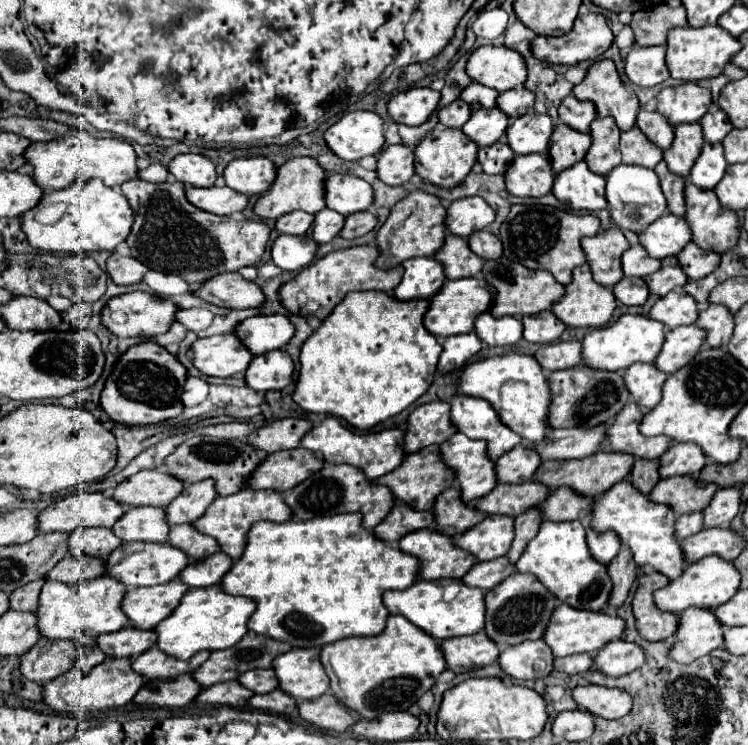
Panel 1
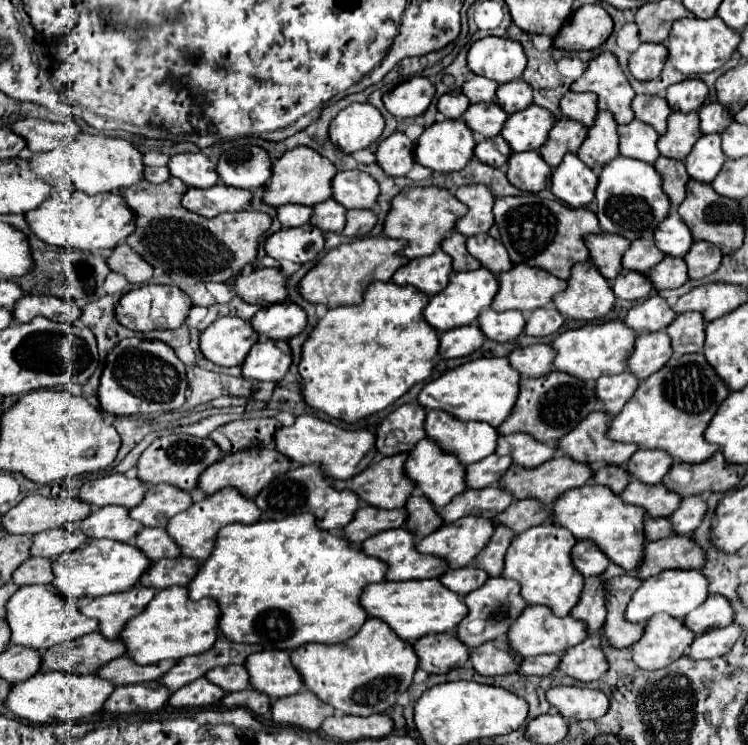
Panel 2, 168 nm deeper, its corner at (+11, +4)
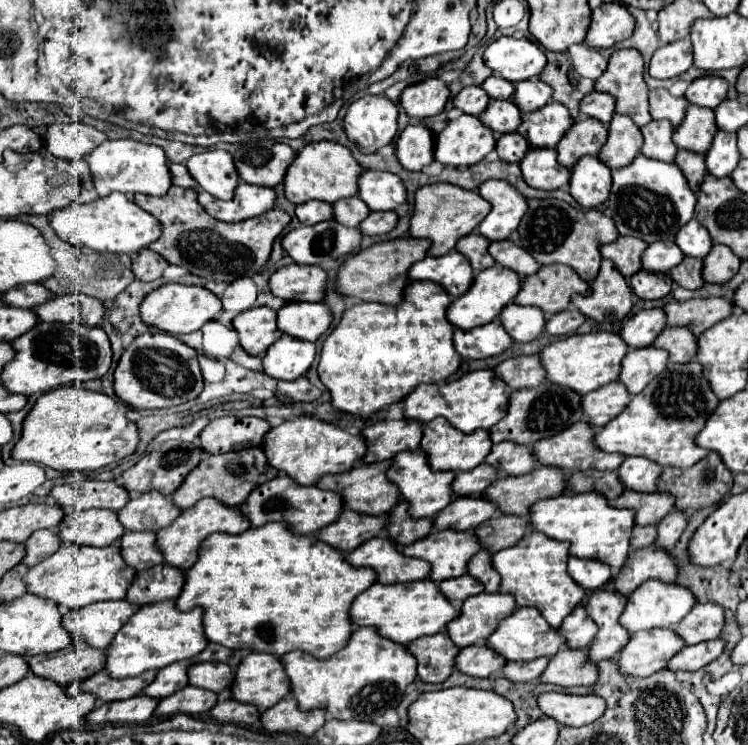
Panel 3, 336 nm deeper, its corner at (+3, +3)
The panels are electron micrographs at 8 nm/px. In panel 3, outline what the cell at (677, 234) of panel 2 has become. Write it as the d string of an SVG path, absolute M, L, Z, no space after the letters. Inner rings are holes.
M692 219L678 231L676 245L682 249L682 253L686 257L706 257L714 243L710 239L708 229L704 229L704 225L700 225L696 219Z

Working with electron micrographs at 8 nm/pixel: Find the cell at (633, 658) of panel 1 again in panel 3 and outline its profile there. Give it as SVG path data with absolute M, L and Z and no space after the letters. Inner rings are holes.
M560 649L552 655L546 671L540 675L540 683L552 683L560 687L592 685L598 679L598 667L588 663L586 649Z

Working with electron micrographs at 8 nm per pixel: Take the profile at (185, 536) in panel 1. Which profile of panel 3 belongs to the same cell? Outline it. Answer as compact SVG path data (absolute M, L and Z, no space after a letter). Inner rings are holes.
M126 531L118 541L120 553L128 565L136 571L150 569L154 565L160 565L162 553L156 549L156 533L132 533Z

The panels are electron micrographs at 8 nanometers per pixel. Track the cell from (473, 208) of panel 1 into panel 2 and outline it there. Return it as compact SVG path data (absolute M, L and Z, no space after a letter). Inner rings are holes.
M468 184L460 186L454 194L462 204L468 206L468 214L462 216L456 222L456 230L462 236L474 236L474 234L484 234L490 230L494 224L494 196L484 184Z

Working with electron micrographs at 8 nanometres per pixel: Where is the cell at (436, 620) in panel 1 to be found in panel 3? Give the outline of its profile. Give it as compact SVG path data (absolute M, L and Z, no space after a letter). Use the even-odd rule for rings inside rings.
M428 579L412 583L396 583L396 585L374 583L366 591L362 591L350 607L350 621L354 625L374 627L380 637L386 637L400 645L408 645L416 637L440 633L456 617L458 609L440 593L438 585Z

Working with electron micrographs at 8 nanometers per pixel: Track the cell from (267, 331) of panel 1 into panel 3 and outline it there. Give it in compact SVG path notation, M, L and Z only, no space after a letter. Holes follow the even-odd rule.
M286 303L278 311L278 327L304 341L316 341L328 331L332 319L332 309L326 303Z

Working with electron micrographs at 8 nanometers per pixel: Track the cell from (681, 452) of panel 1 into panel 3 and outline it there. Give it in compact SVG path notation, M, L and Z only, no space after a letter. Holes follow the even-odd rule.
M626 457L618 469L620 483L630 491L656 491L656 483L662 469L660 465L652 465L644 457Z

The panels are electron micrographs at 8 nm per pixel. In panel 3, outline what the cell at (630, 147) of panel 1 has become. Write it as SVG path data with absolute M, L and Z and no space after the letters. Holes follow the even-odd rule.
M660 119L660 121L652 121L644 125L642 127L642 135L644 135L642 155L672 163L678 151L672 141L672 133L674 133L674 125L668 119Z

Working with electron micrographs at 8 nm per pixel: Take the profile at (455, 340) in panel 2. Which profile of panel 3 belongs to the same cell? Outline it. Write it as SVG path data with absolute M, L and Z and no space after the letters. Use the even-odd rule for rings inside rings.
M492 321L492 325L482 325L480 329L454 331L454 345L462 357L472 359L488 359L504 353L512 345L512 337L500 325L500 321Z

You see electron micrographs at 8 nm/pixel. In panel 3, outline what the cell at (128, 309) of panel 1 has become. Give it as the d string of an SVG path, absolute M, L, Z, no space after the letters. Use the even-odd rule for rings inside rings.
M178 283L162 285L160 289L152 291L140 305L140 315L146 323L172 335L198 331L204 323L214 321L220 315L220 311L222 311L222 303L212 291L200 285L178 285Z

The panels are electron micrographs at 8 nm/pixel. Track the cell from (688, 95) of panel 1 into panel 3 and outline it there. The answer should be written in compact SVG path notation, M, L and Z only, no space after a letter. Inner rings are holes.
M718 75L698 77L696 81L692 81L692 85L686 91L686 99L690 103L710 107L710 109L720 105L716 101L724 101L726 95L728 95L728 81Z

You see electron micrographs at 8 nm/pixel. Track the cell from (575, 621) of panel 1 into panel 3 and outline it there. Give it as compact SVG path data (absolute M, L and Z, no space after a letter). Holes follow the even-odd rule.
M518 607L512 617L506 617L500 621L498 629L486 639L486 647L502 655L506 661L532 661L536 657L546 657L558 653L560 647L564 647L564 639L558 635L556 629L552 629L544 617L532 609L532 607Z

